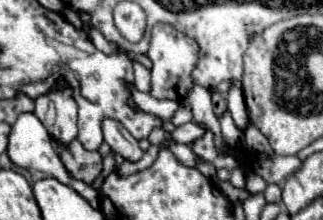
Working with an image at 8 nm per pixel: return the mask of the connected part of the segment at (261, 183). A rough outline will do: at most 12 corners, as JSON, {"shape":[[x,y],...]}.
{"shape":[[260,175],[246,177],[246,189],[260,193],[266,189],[266,181]]}

